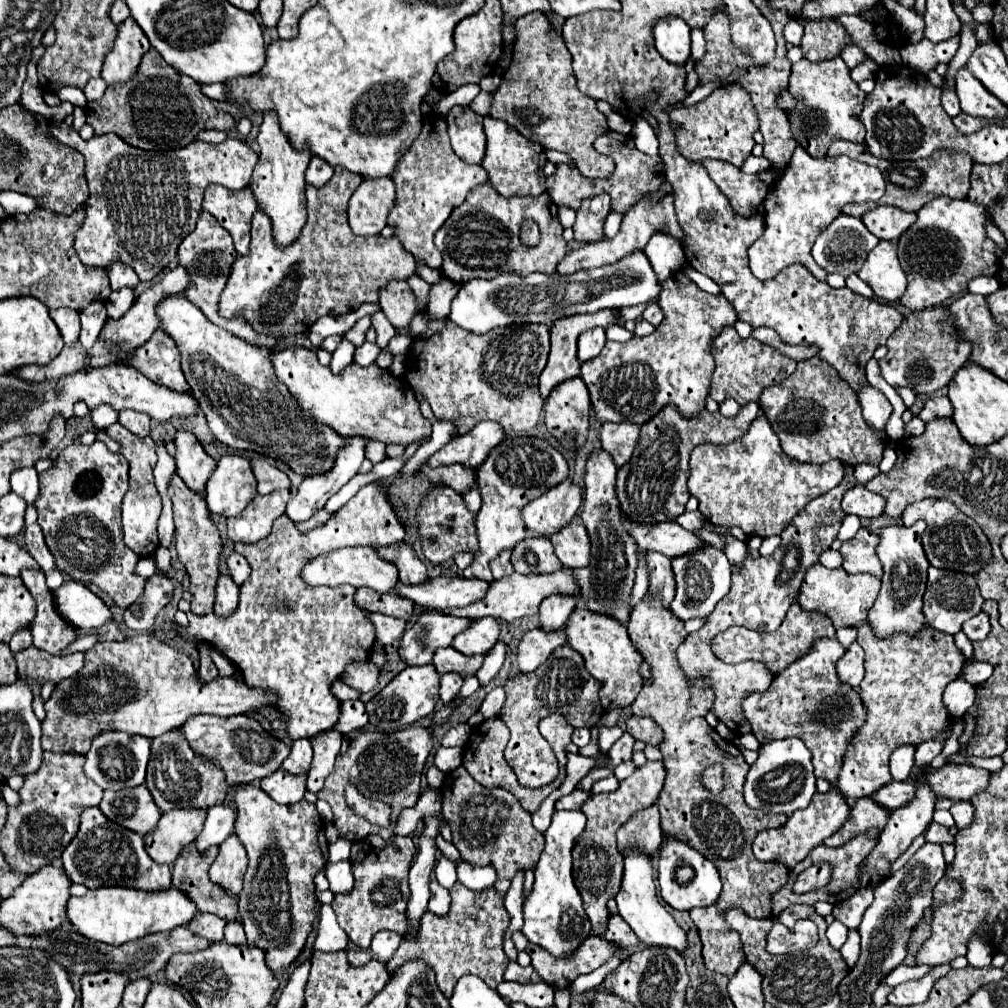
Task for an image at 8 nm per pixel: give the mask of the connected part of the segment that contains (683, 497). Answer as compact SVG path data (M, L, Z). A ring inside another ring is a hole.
M760 402L746 404L736 418L724 418L722 414L710 414L708 410L702 412L702 418L694 418L694 422L686 422L674 406L670 410L662 410L662 414L656 414L646 426L640 428L640 440L636 444L636 450L632 458L618 468L618 480L616 480L616 496L620 502L620 510L634 522L642 524L654 524L654 522L666 522L676 520L680 514L686 512L686 502L690 498L688 492L688 458L690 452L698 444L732 444L740 436L744 436L762 412Z

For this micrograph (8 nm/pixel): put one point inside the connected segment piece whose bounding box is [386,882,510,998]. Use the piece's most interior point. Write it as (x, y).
(469, 940)

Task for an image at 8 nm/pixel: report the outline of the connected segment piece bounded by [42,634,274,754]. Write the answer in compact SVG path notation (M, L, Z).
M136 634L122 642L100 642L94 648L86 650L84 668L72 678L62 680L54 688L52 696L46 700L44 704L46 720L42 722L42 748L52 752L86 754L92 738L102 730L124 730L128 734L156 738L166 730L182 726L186 718L194 718L200 714L232 716L232 714L254 712L256 708L262 706L274 706L274 696L262 690L254 690L244 682L218 676L210 684L200 684L194 678L194 672L196 670L192 666L192 660L186 654L164 644L154 634Z

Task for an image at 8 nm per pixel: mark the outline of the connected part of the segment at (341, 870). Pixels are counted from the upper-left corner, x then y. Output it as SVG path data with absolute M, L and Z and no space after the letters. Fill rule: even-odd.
M340 860L336 864L326 866L326 878L330 882L330 890L334 894L348 894L354 888L354 874L352 874L352 862Z

